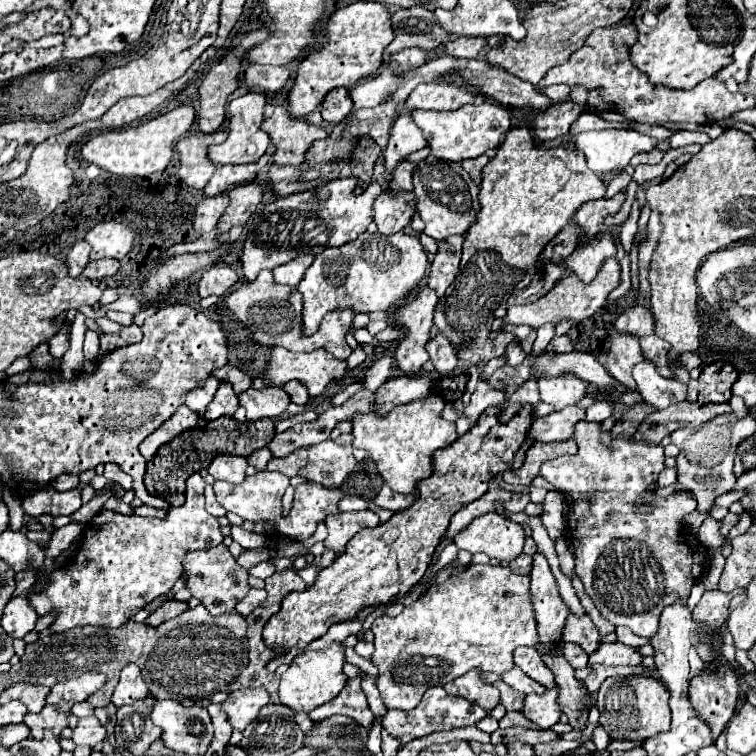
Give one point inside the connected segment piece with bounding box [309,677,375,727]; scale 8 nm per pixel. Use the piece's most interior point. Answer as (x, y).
(352, 702)

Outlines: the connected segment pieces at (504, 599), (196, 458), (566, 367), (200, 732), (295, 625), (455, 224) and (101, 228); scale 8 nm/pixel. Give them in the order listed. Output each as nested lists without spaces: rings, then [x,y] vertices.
[[[461,565],[461,567],[453,567],[453,569],[443,569],[437,573],[435,583],[431,589],[427,589],[413,605],[405,607],[403,613],[399,613],[397,617],[377,617],[373,621],[371,631],[375,633],[375,651],[371,655],[371,663],[377,665],[379,669],[379,677],[377,677],[377,689],[385,701],[387,709],[403,709],[403,711],[411,711],[417,707],[417,703],[421,701],[425,689],[435,687],[435,685],[445,685],[457,677],[461,677],[463,673],[467,673],[473,667],[481,667],[483,671],[493,671],[493,673],[505,673],[513,667],[513,649],[519,645],[537,645],[539,642],[537,634],[537,625],[534,620],[534,611],[531,606],[531,596],[529,592],[530,577],[527,575],[515,575],[511,573],[509,567],[501,567],[501,565]]]
[[[221,417],[215,421],[207,421],[205,429],[189,429],[189,433],[181,433],[181,437],[175,437],[169,441],[169,445],[161,445],[157,451],[157,457],[147,463],[145,471],[145,487],[151,495],[157,495],[165,499],[169,505],[179,507],[185,501],[185,481],[191,473],[197,473],[201,469],[207,469],[213,461],[213,457],[227,453],[227,455],[251,455],[255,449],[261,449],[269,445],[269,441],[275,435],[275,423],[271,419],[259,419],[259,421],[237,421],[233,417]]]
[[[571,351],[571,353],[561,353],[557,357],[543,355],[541,359],[537,359],[537,377],[541,377],[545,371],[553,373],[553,375],[577,373],[579,379],[589,381],[593,385],[599,385],[599,387],[617,387],[617,381],[613,381],[607,375],[607,369],[591,353]]]
[[[157,701],[149,713],[151,721],[163,729],[161,741],[185,755],[205,753],[213,739],[213,725],[207,709],[183,707],[179,701]]]
[[[523,407],[509,423],[499,423],[499,413],[501,409],[485,411],[471,431],[461,435],[449,447],[435,451],[433,473],[417,483],[417,499],[411,507],[395,513],[389,521],[373,529],[357,533],[347,543],[345,553],[337,555],[329,567],[319,571],[313,585],[305,591],[289,593],[281,603],[281,609],[263,629],[265,645],[281,647],[285,651],[297,647],[303,651],[333,623],[355,619],[359,611],[367,607],[387,605],[399,595],[409,593],[411,587],[425,575],[453,513],[479,499],[487,491],[493,477],[523,465],[525,451],[533,445],[533,439],[527,437],[533,407]]]
[[[433,155],[419,161],[413,171],[413,193],[417,199],[417,211],[425,221],[425,233],[435,241],[443,241],[449,235],[461,235],[475,221],[475,213],[479,209],[479,187],[461,163],[453,161],[449,165],[447,161],[437,161]]]
[[[103,221],[87,231],[85,241],[91,245],[91,259],[123,259],[133,245],[133,231],[117,221]]]

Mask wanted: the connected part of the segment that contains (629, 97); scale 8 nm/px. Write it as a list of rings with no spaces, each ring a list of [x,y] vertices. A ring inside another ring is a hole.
[[[615,25],[615,27],[597,29],[597,33],[589,35],[585,45],[579,51],[575,51],[569,57],[569,61],[549,69],[547,77],[541,79],[539,87],[555,85],[555,83],[567,83],[569,87],[581,83],[587,89],[603,87],[605,101],[613,105],[613,111],[625,115],[627,119],[639,123],[651,123],[651,125],[661,125],[665,121],[683,121],[683,123],[697,123],[697,125],[715,123],[723,117],[733,115],[735,111],[749,109],[755,105],[753,97],[741,93],[729,93],[727,87],[713,77],[701,81],[691,91],[671,91],[665,87],[651,85],[645,73],[639,73],[629,59],[627,43],[635,43],[635,41],[637,41],[635,25]]]

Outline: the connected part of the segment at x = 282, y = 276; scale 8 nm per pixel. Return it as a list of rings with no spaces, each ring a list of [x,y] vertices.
[[[307,255],[303,259],[293,259],[281,267],[277,267],[273,271],[275,275],[275,281],[281,283],[281,285],[289,285],[289,287],[297,287],[299,281],[305,277],[305,271],[309,269],[309,265],[313,263],[313,255]]]

